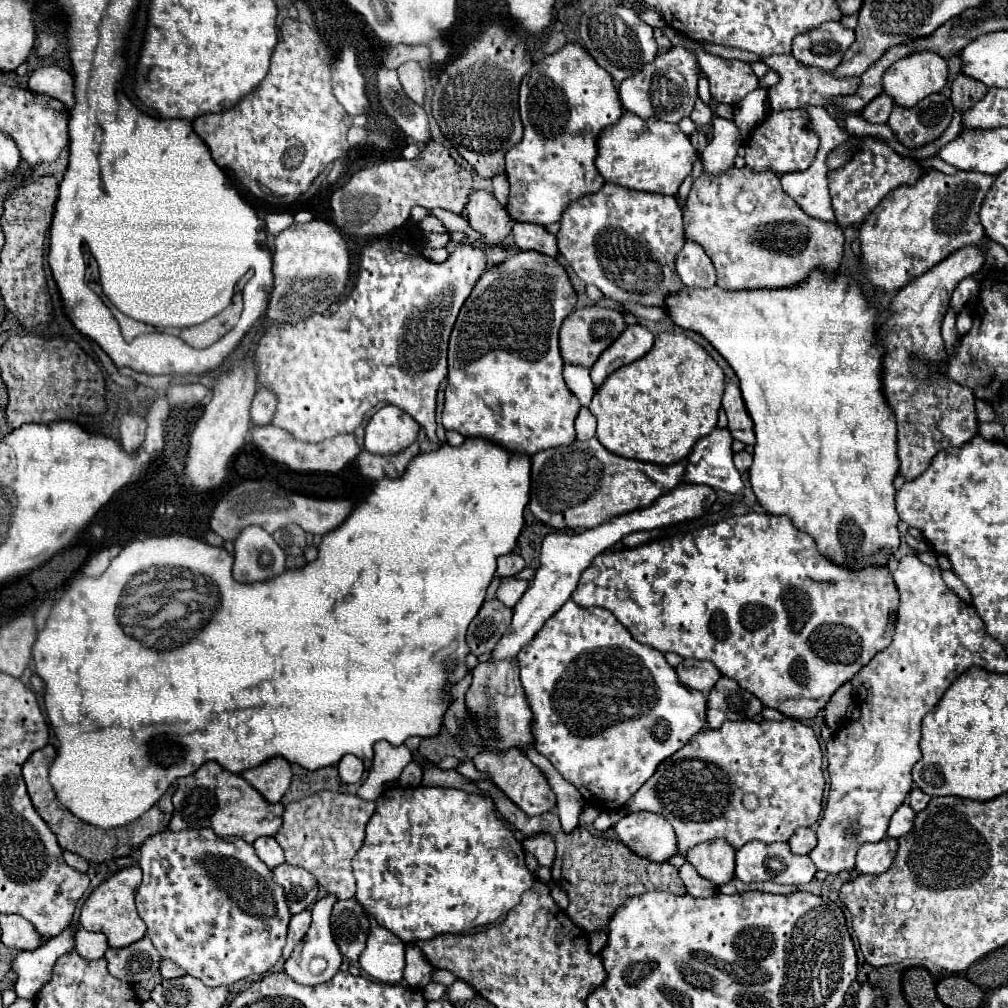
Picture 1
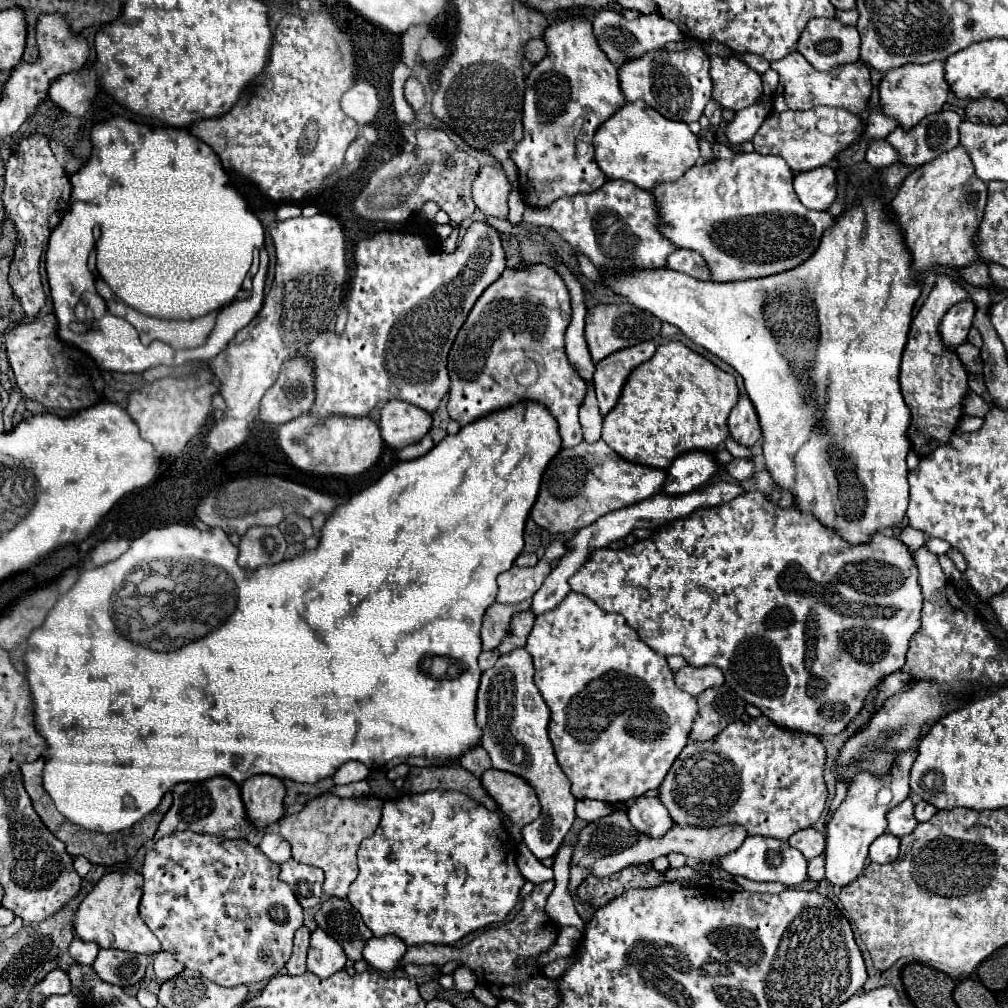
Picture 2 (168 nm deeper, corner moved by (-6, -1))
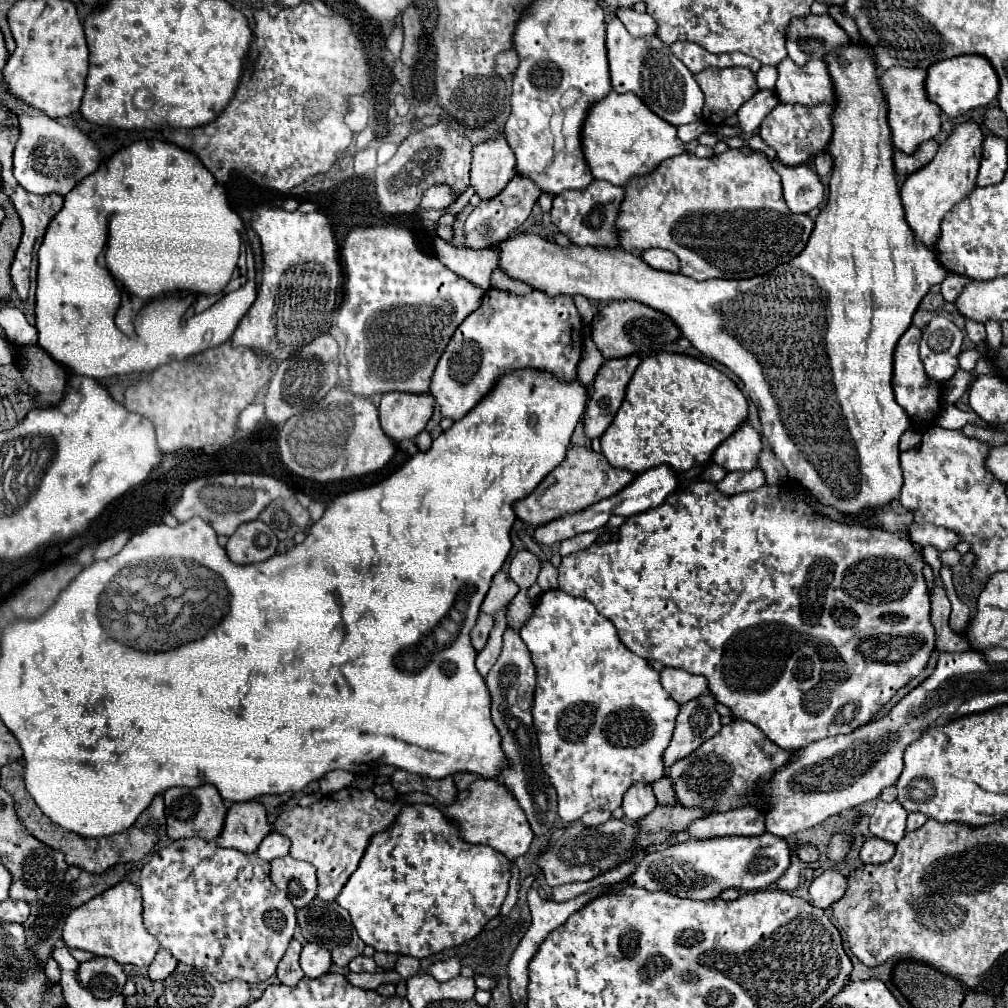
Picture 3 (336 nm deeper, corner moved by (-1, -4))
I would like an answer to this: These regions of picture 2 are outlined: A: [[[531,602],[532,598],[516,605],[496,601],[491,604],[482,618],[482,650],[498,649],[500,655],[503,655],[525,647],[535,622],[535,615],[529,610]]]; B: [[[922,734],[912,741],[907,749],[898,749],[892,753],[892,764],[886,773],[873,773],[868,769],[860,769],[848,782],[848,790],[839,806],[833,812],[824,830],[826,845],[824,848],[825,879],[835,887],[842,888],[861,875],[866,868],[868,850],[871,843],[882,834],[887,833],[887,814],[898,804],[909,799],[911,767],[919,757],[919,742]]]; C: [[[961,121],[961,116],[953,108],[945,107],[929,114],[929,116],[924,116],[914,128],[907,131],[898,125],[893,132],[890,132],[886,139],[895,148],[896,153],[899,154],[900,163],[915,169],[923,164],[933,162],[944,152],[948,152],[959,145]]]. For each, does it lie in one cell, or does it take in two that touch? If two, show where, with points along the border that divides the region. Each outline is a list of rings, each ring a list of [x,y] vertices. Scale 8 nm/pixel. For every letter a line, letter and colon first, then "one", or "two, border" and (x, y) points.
A: two, border (528, 609), (520, 611), (510, 621), (509, 631), (497, 646), (498, 648)
B: one
C: one

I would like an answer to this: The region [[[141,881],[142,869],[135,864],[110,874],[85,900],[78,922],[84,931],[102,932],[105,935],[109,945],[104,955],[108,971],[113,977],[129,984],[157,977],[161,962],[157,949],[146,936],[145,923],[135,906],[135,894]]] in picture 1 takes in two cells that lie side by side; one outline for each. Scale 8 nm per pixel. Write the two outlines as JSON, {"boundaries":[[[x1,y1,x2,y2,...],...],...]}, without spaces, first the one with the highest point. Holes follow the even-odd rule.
{"boundaries":[[[131,865,117,870,97,886,81,907,79,927,84,931,102,932,109,948,123,948,146,936,146,926,137,913,135,894,142,881,142,869]],[[147,936,127,947,106,949,104,959,110,975,129,984,157,977,161,962,161,956]]]}

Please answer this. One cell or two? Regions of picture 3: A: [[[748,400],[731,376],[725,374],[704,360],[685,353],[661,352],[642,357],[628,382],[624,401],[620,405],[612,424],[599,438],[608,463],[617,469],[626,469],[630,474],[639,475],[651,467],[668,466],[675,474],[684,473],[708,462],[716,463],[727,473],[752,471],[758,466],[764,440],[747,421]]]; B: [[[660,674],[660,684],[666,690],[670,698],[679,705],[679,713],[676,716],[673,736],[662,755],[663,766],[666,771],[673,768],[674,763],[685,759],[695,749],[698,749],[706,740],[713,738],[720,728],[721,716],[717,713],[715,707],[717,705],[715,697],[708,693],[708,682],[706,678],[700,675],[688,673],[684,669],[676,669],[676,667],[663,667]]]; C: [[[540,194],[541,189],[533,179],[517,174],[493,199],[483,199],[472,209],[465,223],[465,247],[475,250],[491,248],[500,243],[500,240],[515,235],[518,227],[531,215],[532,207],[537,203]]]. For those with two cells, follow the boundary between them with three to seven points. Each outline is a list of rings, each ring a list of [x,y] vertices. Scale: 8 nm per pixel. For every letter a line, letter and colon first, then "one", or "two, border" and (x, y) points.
A: two, border (747, 421), (713, 451), (710, 458), (711, 461)
B: two, border (707, 693), (702, 693), (679, 705)
C: one

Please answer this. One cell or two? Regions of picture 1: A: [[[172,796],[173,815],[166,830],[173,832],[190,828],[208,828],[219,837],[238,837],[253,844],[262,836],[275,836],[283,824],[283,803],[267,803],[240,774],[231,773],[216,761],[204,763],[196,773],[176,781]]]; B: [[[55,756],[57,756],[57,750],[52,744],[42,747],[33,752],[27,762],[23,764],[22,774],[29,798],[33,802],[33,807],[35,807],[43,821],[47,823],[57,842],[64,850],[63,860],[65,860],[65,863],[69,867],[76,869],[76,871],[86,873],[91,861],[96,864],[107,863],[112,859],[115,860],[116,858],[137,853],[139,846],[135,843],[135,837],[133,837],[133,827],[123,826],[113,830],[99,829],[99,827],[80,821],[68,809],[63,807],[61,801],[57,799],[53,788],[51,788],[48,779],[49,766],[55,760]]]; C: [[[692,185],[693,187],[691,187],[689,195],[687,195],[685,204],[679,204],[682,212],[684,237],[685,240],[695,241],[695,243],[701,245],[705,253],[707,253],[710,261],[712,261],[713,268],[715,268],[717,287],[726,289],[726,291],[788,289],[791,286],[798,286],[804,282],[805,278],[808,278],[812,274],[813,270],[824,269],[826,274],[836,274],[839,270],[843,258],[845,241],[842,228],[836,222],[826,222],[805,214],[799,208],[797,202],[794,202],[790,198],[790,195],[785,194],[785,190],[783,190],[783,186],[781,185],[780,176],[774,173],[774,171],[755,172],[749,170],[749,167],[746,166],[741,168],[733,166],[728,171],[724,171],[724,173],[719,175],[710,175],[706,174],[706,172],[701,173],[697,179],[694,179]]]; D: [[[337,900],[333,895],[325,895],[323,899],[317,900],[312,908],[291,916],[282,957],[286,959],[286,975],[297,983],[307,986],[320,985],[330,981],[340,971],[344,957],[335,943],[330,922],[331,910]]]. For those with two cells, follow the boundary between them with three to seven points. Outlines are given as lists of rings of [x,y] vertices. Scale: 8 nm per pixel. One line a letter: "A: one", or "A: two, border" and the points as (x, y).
A: one
B: two, border (64, 851), (71, 850), (76, 852), (88, 862)
C: one
D: two, border (310, 909), (311, 919), (306, 933), (295, 945), (286, 960)

